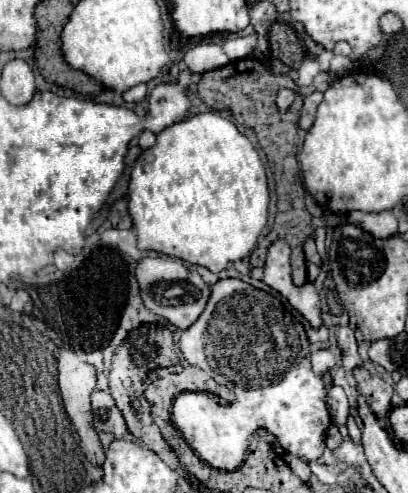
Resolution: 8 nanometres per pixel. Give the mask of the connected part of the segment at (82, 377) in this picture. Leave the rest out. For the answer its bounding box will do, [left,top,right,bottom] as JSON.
[57,350,104,466]

